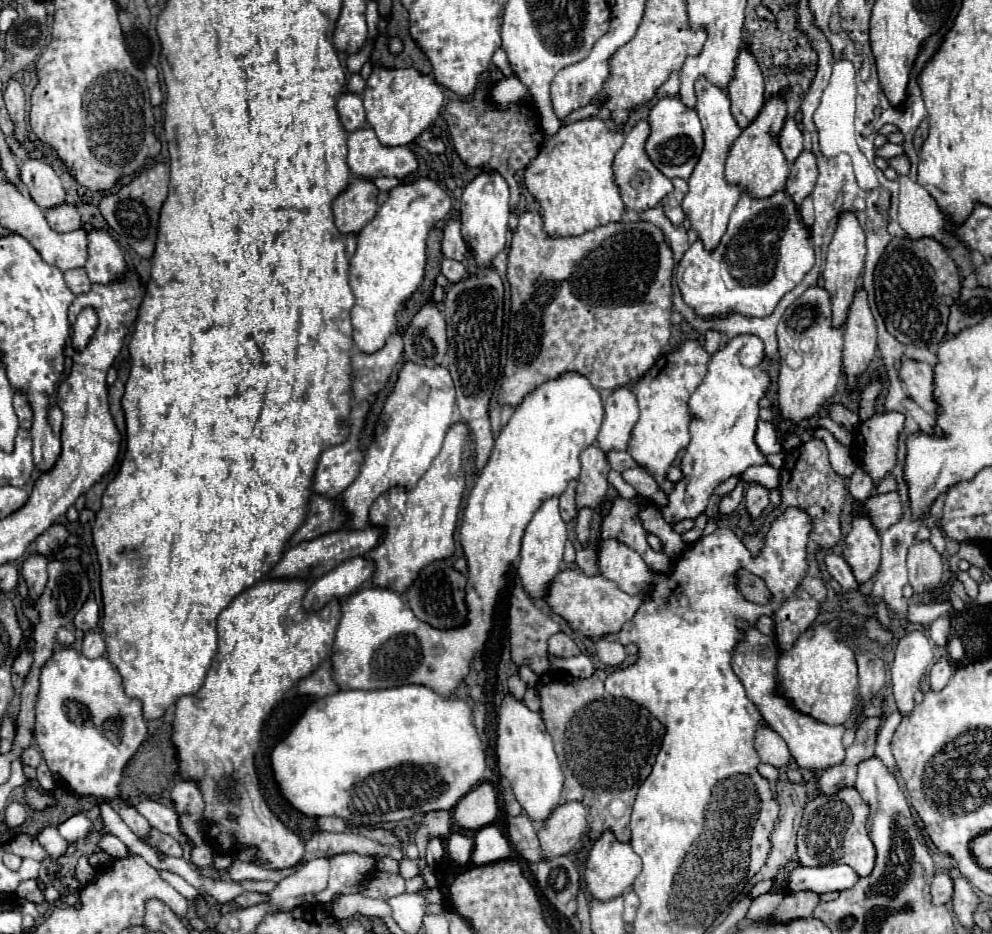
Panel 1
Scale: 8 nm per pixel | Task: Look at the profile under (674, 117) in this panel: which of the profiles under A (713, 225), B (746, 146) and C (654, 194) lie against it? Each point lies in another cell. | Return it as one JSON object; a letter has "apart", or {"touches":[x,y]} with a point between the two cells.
{"A":{"touches":[703,141]},"B":"apart","C":{"touches":[648,156]}}

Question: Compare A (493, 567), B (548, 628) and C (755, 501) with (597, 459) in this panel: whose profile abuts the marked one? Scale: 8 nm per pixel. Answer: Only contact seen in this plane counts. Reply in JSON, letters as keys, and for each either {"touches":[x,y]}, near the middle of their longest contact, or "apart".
{"A":{"touches":[580,460]},"B":"apart","C":"apart"}

